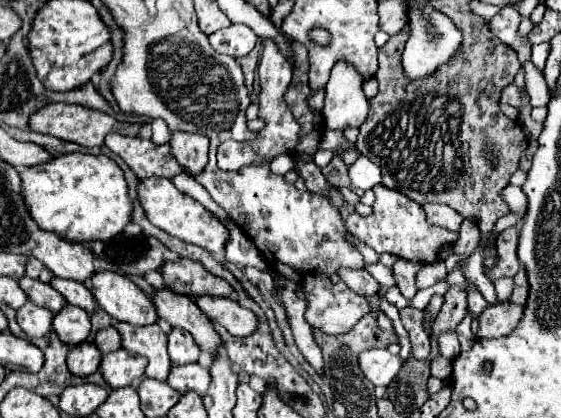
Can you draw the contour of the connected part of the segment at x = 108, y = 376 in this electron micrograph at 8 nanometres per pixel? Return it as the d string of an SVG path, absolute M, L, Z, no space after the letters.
M115 350L103 356L101 372L111 388L131 386L137 378L143 376L147 366L147 358L139 358L139 354L131 354L129 350Z

